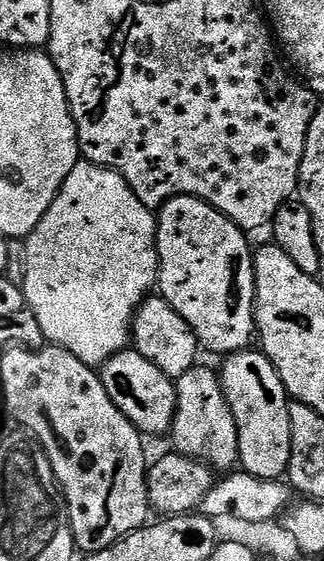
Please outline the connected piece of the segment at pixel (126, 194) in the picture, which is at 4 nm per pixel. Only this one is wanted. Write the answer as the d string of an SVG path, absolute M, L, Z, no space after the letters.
M81 160L75 165L73 172L69 172L65 184L57 192L53 204L49 204L49 212L45 212L41 224L37 224L33 233L26 237L28 251L26 253L24 284L21 289L27 298L33 316L37 316L37 324L41 324L44 339L50 345L67 349L73 356L77 356L78 360L92 368L102 368L113 355L128 349L129 343L132 341L131 327L135 320L135 312L156 289L159 281L159 250L155 247L156 225L157 218L152 207L141 204L141 200L137 200L133 188L129 188L126 180L115 170L109 170L105 166L96 166L95 163L86 160Z

